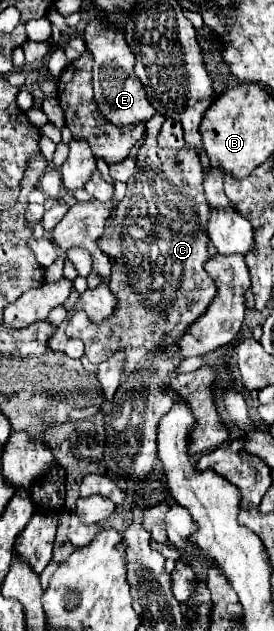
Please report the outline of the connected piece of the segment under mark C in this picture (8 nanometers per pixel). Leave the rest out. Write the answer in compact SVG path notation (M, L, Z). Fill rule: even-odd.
M156 114L146 122L146 134L142 148L136 152L138 170L128 180L124 200L116 206L112 218L108 218L106 232L96 242L104 254L112 260L110 290L120 298L120 306L112 318L104 322L90 322L84 311L76 311L68 320L66 334L80 338L86 346L86 356L92 364L104 362L116 350L126 352L124 370L130 374L136 362L148 352L156 352L164 338L180 336L182 326L188 326L188 314L196 306L196 318L204 314L216 286L206 274L204 264L208 254L208 210L210 204L204 198L202 188L202 164L196 150L160 150L156 136L164 116ZM194 152L194 168L186 162L186 156Z

